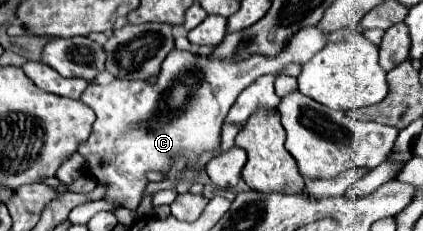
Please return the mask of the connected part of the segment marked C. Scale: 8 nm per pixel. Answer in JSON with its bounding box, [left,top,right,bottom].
[77,25,329,211]

